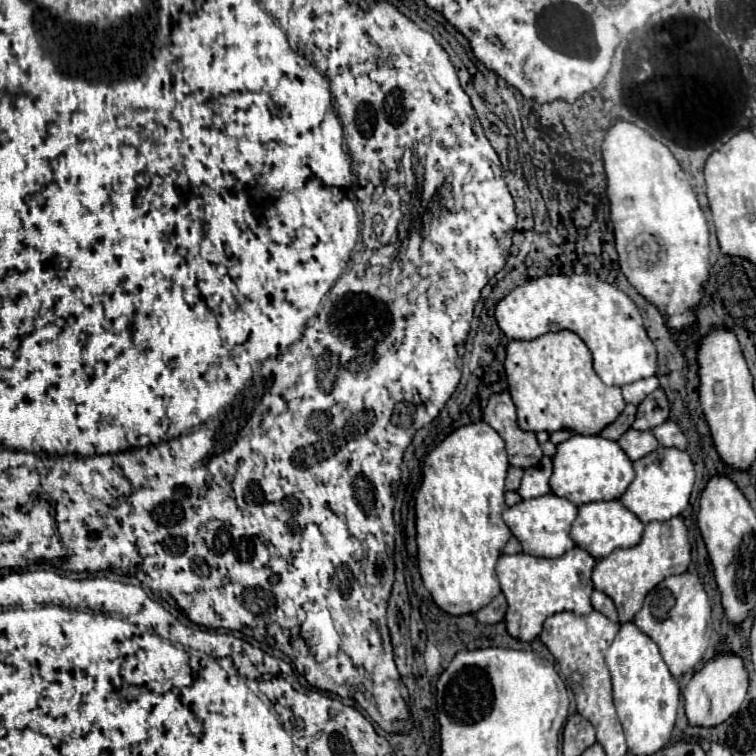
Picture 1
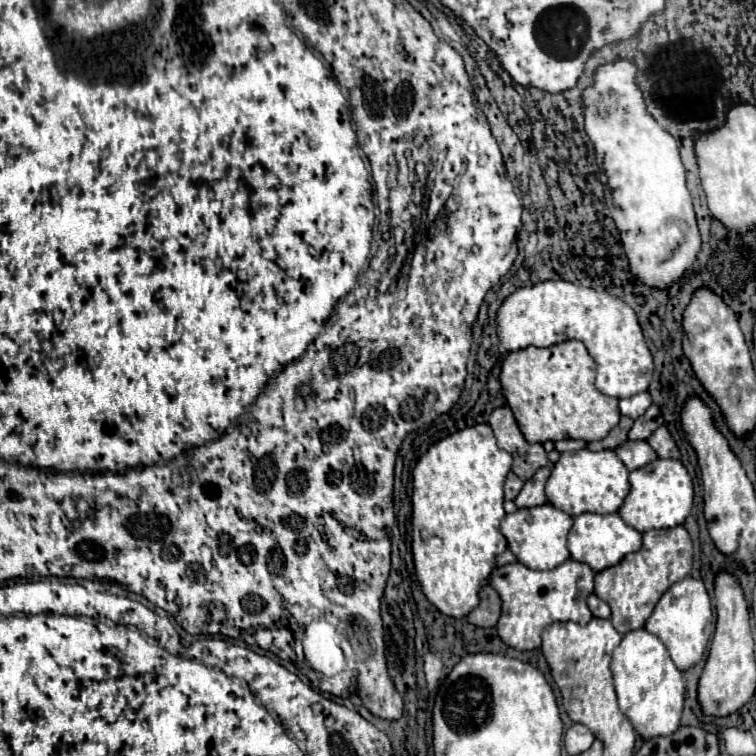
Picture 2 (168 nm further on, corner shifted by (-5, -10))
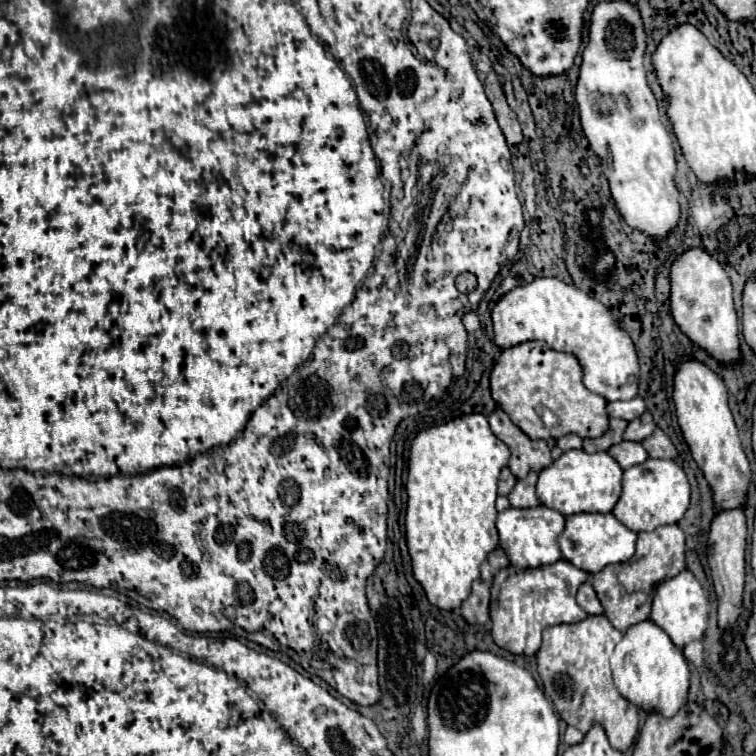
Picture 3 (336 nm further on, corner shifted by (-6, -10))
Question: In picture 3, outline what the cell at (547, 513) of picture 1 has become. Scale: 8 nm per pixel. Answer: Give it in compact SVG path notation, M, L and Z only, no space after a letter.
M543 504L535 508L509 508L497 516L497 530L501 548L507 552L509 560L517 568L539 568L561 560L561 550L557 544L559 534L565 530L565 516Z

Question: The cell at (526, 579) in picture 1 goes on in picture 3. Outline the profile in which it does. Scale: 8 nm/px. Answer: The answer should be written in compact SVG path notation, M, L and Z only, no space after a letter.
M567 560L539 568L507 566L499 570L491 588L491 634L495 644L511 654L533 656L541 646L541 630L545 626L585 620L587 614L577 604L575 594L587 578L587 572L575 568Z

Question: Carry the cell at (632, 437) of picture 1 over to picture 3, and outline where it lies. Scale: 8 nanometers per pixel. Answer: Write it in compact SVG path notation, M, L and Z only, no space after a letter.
M623 440L621 444L611 446L607 452L619 462L619 466L623 470L627 470L627 468L631 468L635 464L641 464L641 462L645 462L649 458L649 454L641 446L641 442L627 442L627 440Z

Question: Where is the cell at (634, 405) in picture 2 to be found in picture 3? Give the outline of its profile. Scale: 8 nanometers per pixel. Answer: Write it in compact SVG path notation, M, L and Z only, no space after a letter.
M641 396L633 398L633 400L623 400L623 402L617 400L617 402L609 402L609 404L607 404L609 416L613 416L613 418L623 418L623 420L627 420L627 422L637 420L645 410L647 410L647 404L645 404L645 400L643 400Z

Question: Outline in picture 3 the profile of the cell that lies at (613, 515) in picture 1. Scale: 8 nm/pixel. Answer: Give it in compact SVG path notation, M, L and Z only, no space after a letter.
M571 514L567 516L565 530L559 536L559 546L565 560L589 574L595 574L607 564L627 562L635 554L635 540L637 534L623 526L613 514Z

